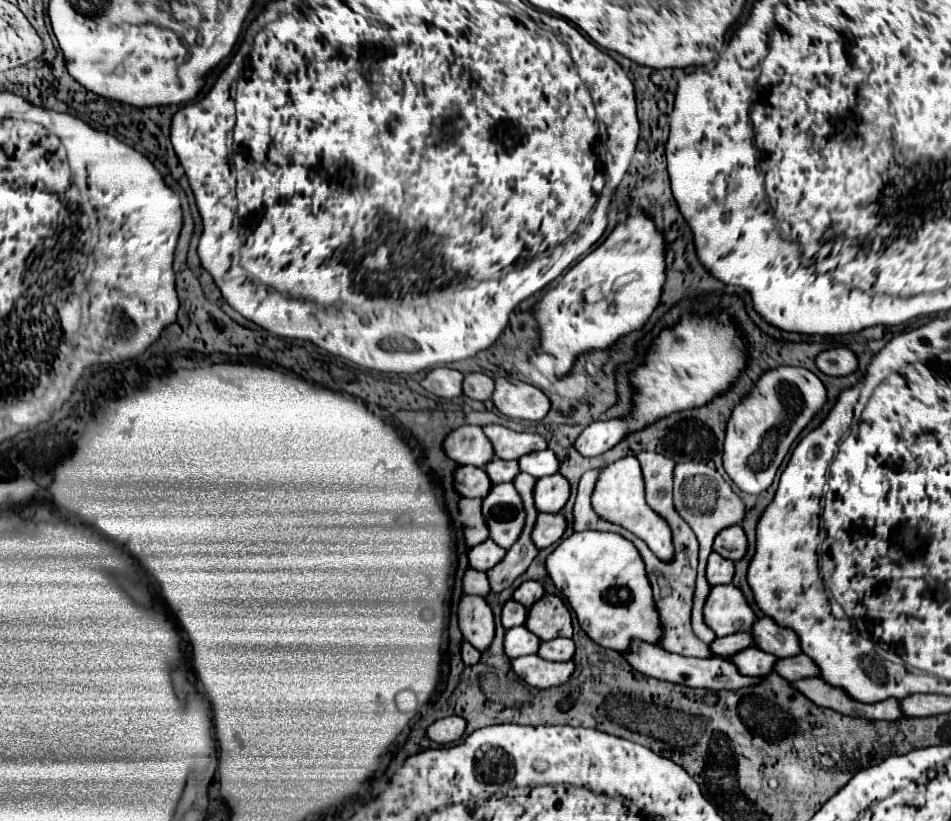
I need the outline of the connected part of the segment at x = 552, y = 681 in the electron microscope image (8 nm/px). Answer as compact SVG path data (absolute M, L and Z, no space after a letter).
M524 655L518 659L512 659L512 667L520 679L524 679L528 685L540 687L540 689L562 685L574 673L572 659L566 663L554 663L554 661L546 661L546 659L538 657L538 655Z

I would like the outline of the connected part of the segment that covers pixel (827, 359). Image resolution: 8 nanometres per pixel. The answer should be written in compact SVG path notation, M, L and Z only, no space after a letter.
M834 347L816 357L816 365L826 375L850 375L858 369L858 355L848 347Z

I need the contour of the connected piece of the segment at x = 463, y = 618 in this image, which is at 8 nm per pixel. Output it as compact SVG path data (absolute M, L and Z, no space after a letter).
M464 595L458 607L458 625L468 643L478 651L488 651L494 639L494 615L484 597Z

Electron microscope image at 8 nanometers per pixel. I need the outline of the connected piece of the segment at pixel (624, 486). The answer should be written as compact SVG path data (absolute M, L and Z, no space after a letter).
M624 457L614 461L614 465L606 465L602 469L602 475L598 479L596 491L592 495L592 505L594 509L600 513L600 517L618 523L626 529L630 529L634 535L638 535L640 539L644 539L648 543L648 547L652 549L652 553L664 561L670 563L674 559L674 543L672 543L672 531L668 521L658 515L644 497L644 475L640 469L640 463L636 457Z

